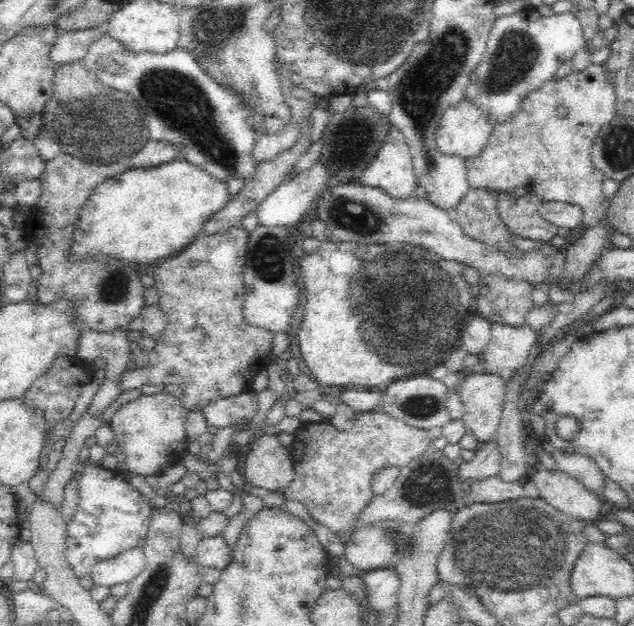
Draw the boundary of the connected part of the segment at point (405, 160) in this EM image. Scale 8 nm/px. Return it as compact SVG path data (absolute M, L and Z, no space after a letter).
M389 125L379 150L359 180L363 186L381 189L393 197L415 197L417 182L412 156L403 133Z

